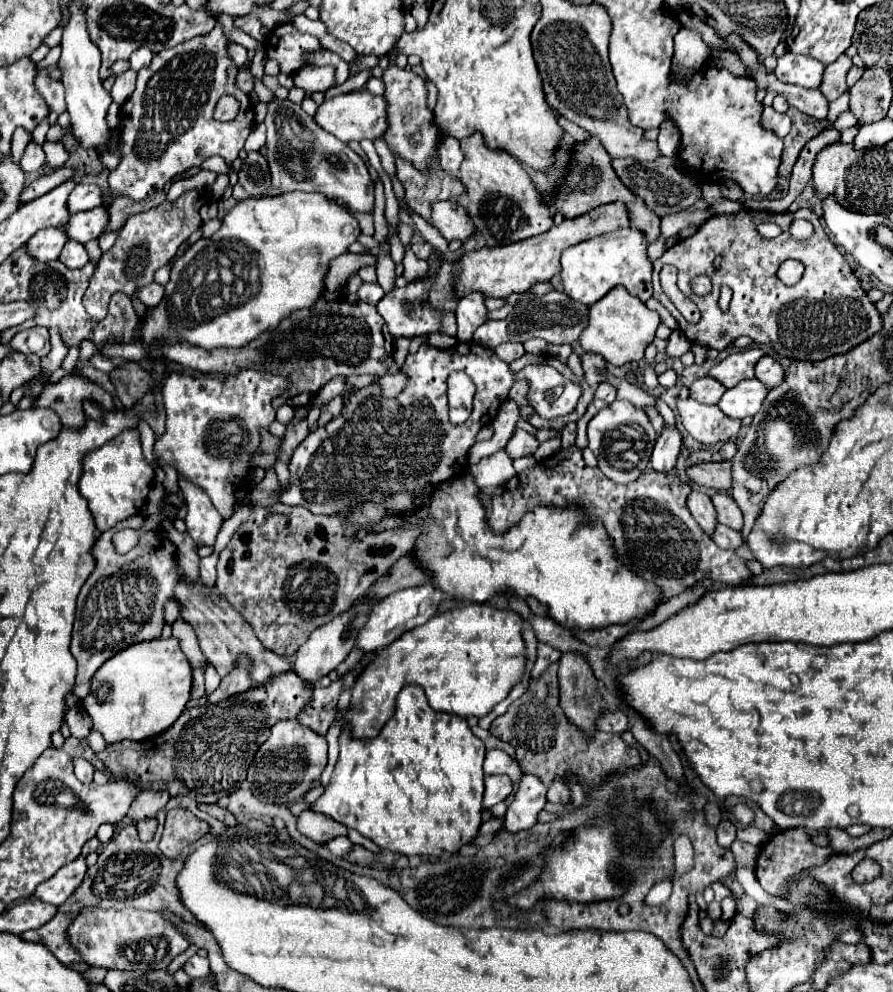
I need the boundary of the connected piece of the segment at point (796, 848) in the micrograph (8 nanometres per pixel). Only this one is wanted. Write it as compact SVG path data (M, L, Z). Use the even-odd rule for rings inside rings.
M803 828L783 830L783 832L777 832L771 840L767 840L761 846L761 854L757 858L755 876L757 876L757 880L759 880L759 884L761 884L761 888L765 892L777 896L777 894L781 894L781 886L785 884L785 880L789 880L793 874L801 872L803 868L809 868L809 866L825 862L825 858L829 858L829 856L833 856L833 850L811 844L809 836L807 836L807 832Z

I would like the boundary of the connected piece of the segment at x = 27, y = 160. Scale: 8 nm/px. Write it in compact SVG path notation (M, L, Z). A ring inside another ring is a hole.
M29 142L29 146L25 148L25 154L21 158L21 170L23 172L35 172L41 170L41 166L45 164L45 152L41 146L37 146L35 142Z

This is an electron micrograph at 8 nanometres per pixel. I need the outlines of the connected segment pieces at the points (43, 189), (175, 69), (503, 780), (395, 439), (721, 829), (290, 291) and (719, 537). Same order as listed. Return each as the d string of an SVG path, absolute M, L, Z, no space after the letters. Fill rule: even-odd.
M61 168L61 170L55 170L55 172L47 172L47 174L41 174L37 180L33 180L23 192L21 192L21 196L19 196L19 200L21 202L31 202L31 200L35 200L35 198L39 198L39 196L43 196L43 194L47 194L49 190L53 190L55 186L59 186L61 182L65 182L65 180L69 180L71 178L71 170L65 170L65 168Z
M211 30L209 34L199 36L199 38L185 40L185 42L177 44L177 46L171 48L171 50L161 50L161 52L157 52L157 54L153 56L153 62L151 62L147 68L141 68L141 70L137 72L137 88L135 88L135 92L131 94L129 102L121 106L121 108L123 108L123 116L129 118L129 120L123 120L123 122L121 122L121 124L123 124L123 130L121 130L121 144L125 146L125 158L123 158L121 164L119 164L115 170L111 170L111 174L109 174L109 186L111 186L113 190L119 190L123 196L129 196L129 198L133 198L133 200L145 200L147 196L151 196L151 194L155 194L155 192L161 192L163 186L165 186L175 174L181 174L181 172L185 172L185 170L189 170L189 168L193 168L193 166L201 166L203 160L207 160L209 156L221 156L227 164L231 164L231 162L237 158L239 150L243 148L243 144L245 144L245 140L247 140L247 136L249 136L249 132L253 130L255 112L253 112L253 108L251 108L249 96L243 94L243 92L239 92L239 90L233 86L235 76L237 76L237 66L235 66L235 64L231 62L231 58L227 56L227 50L225 50L227 42L229 42L227 36L225 36L225 42L221 42L221 34L213 34L213 30ZM227 94L229 94L229 96L235 96L235 98L239 100L241 108L239 108L237 118L233 118L233 120L229 120L229 122L219 122L219 120L213 118L213 108L215 108L217 100L219 100L221 96L227 96Z
M485 776L485 794L483 794L483 808L491 808L513 792L513 782L507 776Z
M459 342L451 350L439 350L423 344L417 354L409 354L403 370L409 372L409 386L397 398L383 398L377 386L365 386L345 398L343 412L327 426L309 434L293 452L289 470L289 486L281 494L283 504L305 506L313 514L351 514L363 504L383 504L397 492L411 496L423 494L427 488L461 478L469 470L469 448L475 444L479 430L497 416L499 406L507 400L515 380L527 380L531 390L529 404L545 419L569 414L581 388L563 378L549 364L529 364L513 372L509 364L499 360L493 350L477 342ZM463 370L477 386L475 410L465 424L451 424L447 402L447 378L451 372ZM559 390L559 402L549 402L545 394Z
M721 820L717 826L717 842L725 848L729 848L735 842L735 826L731 820Z
M289 192L281 196L247 198L225 214L219 232L185 248L183 258L173 258L169 264L171 278L165 284L167 294L157 306L147 308L139 318L141 338L147 344L161 342L161 346L187 342L203 350L247 346L261 334L275 330L281 320L289 318L295 310L313 308L325 292L329 262L347 254L347 248L357 242L359 236L361 228L353 214L339 202L329 200L325 194Z
M717 524L717 526L715 526L715 530L713 530L713 534L711 534L711 540L713 540L717 546L725 548L725 550L735 550L735 548L739 548L739 546L743 544L741 534L739 534L737 530L725 526L725 524Z

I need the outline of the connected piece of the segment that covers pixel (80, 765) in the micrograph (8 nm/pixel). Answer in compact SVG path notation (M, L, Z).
M73 758L73 764L75 764L75 776L81 782L85 782L85 784L93 782L93 766L91 766L91 762L87 762L85 758Z

